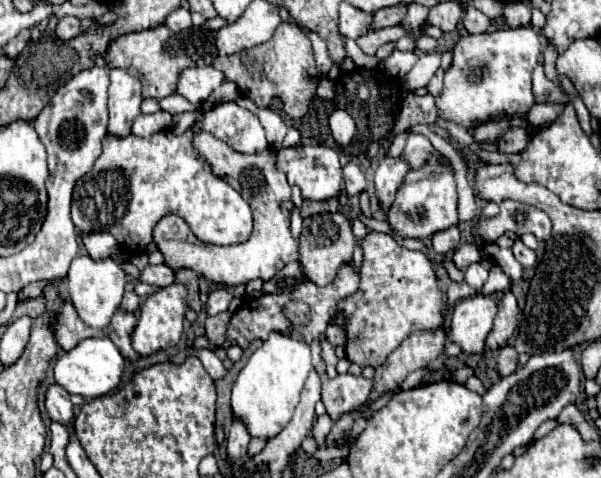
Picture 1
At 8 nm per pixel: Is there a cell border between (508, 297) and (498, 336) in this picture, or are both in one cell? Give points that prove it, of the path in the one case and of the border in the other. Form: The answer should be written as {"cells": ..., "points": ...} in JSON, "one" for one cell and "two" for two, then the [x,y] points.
{"cells":"one","points":[[510,318]]}

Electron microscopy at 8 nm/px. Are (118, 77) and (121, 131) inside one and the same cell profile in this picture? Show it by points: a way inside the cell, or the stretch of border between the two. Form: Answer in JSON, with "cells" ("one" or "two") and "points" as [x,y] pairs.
{"cells":"one","points":[[121,102]]}

